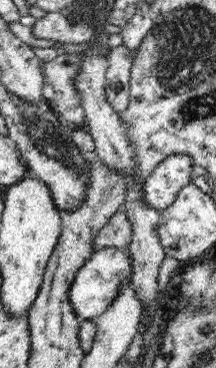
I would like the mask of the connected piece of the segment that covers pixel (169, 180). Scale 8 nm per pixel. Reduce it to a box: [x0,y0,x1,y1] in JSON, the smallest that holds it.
[141,154,192,210]

